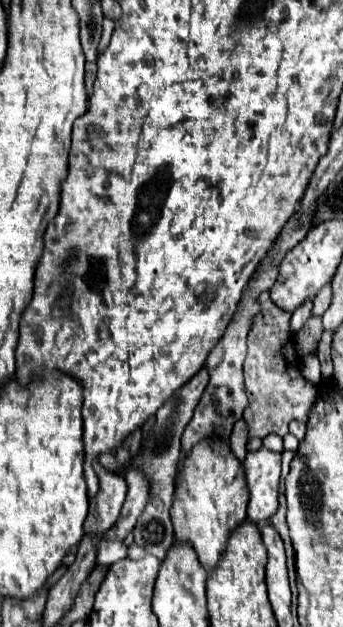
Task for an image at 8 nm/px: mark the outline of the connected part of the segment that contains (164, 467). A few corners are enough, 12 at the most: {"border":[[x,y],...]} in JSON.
{"border":[[203,366],[173,392],[117,470],[147,474],[135,544],[163,560],[175,542],[169,508],[181,434],[209,382]]}

